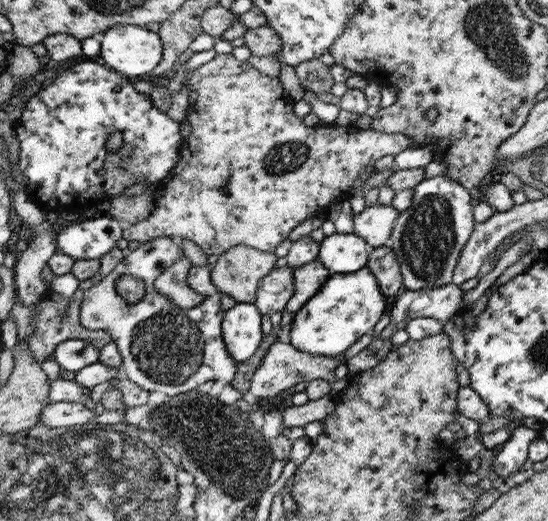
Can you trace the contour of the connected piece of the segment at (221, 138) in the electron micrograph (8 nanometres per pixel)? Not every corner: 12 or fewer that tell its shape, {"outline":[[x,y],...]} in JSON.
{"outline":[[217,54],[181,159],[122,237],[273,252],[403,133],[307,126]]}

